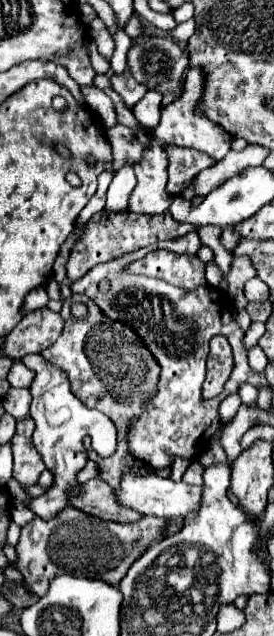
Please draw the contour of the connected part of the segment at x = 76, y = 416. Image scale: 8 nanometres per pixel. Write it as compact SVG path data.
M28 354L22 358L22 364L36 372L30 392L32 392L32 404L30 404L30 416L36 422L32 440L36 450L40 452L44 464L54 474L54 486L28 502L28 508L40 516L42 520L54 518L60 510L66 508L66 490L72 486L78 486L76 482L76 470L82 470L82 466L88 462L88 452L82 446L84 436L92 438L92 448L102 456L108 458L116 452L116 426L106 420L106 415L96 409L86 407L70 390L70 382L64 370L56 368L52 362L46 362L40 354Z

